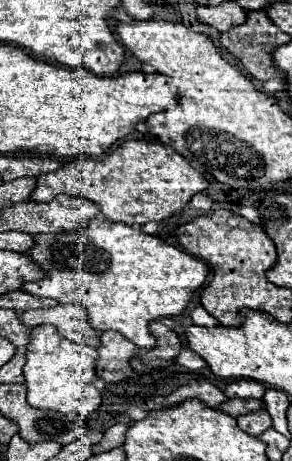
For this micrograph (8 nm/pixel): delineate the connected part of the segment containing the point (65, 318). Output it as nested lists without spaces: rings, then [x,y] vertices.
[[[57,305],[53,309],[37,309],[21,313],[21,321],[27,327],[55,325],[63,337],[77,343],[87,343],[89,347],[99,347],[99,331],[89,325],[89,315],[83,305]]]

